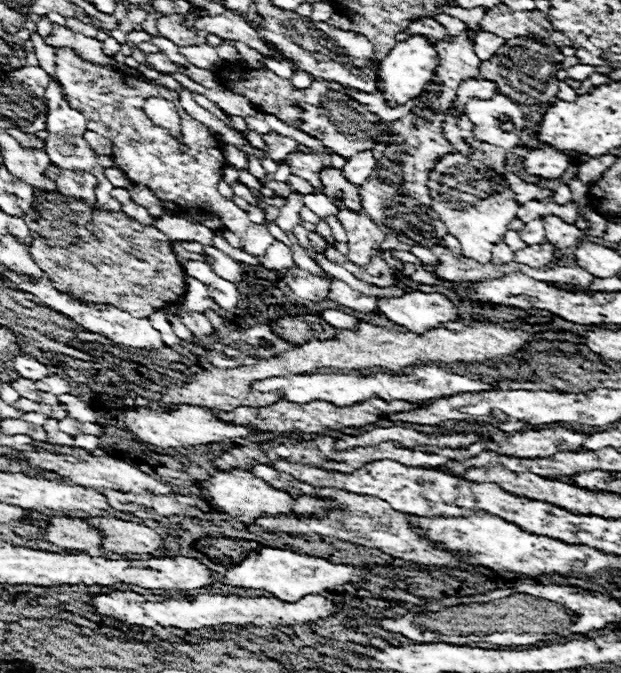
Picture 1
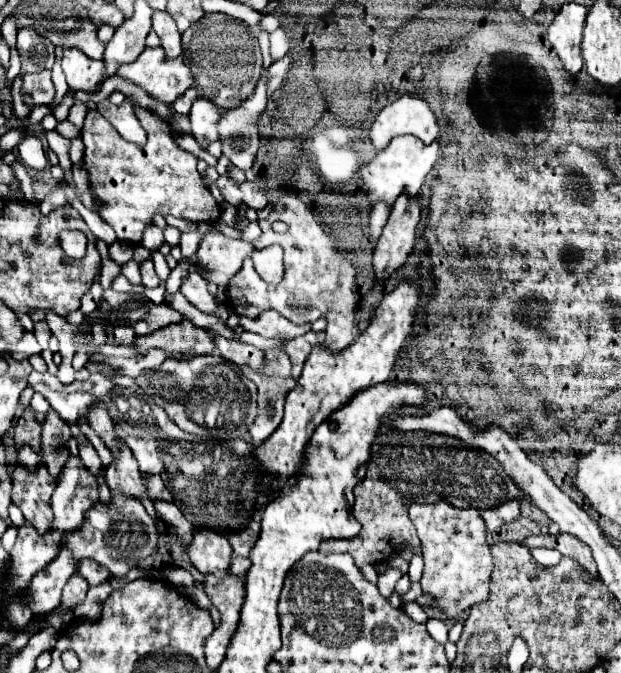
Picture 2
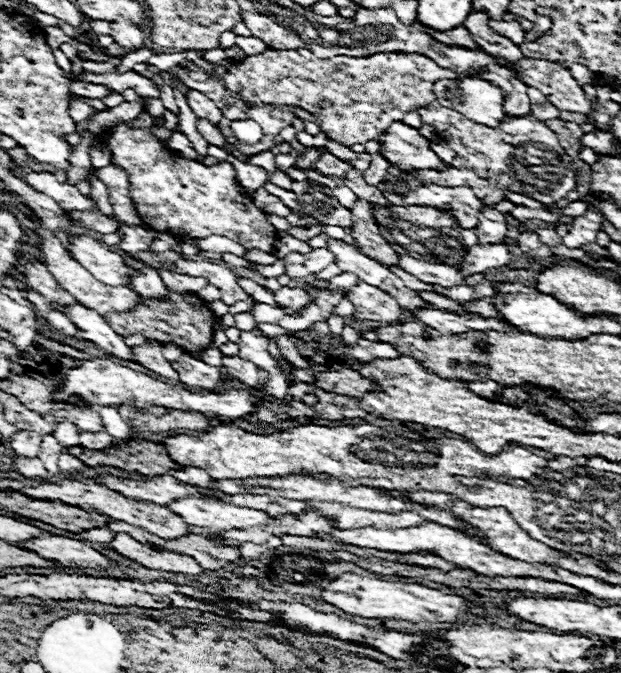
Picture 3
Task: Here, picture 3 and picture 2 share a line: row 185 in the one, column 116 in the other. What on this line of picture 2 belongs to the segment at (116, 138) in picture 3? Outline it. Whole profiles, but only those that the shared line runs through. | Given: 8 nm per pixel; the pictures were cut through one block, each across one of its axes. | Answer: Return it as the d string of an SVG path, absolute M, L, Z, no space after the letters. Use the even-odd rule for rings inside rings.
M138 108L136 116L148 132L148 142L142 148L130 148L130 144L106 124L106 118L98 110L88 110L84 120L84 164L90 174L90 186L96 200L102 202L102 220L114 228L120 242L138 242L144 226L152 222L154 214L172 214L196 224L216 222L220 218L220 204L204 186L196 170L198 158L178 146L170 124L156 112Z

